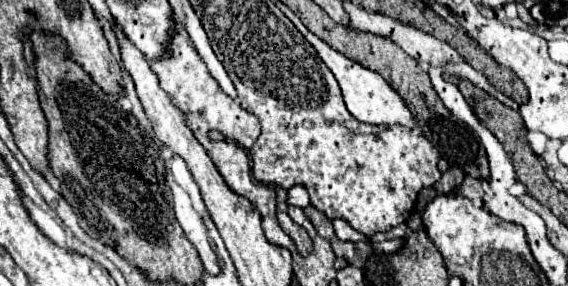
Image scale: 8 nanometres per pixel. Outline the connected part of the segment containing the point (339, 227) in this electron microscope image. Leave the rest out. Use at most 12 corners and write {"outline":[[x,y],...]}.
{"outline":[[334,222],[338,240],[368,242],[364,234],[356,232],[348,222]]}

